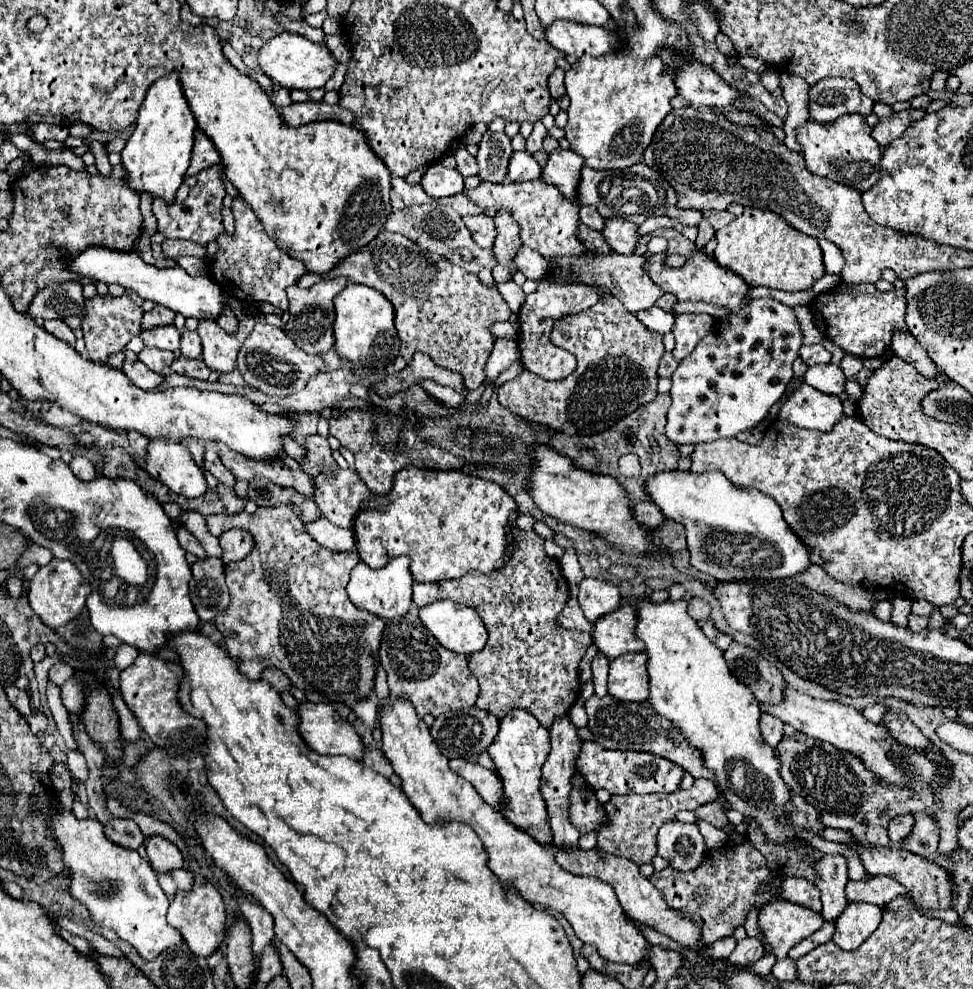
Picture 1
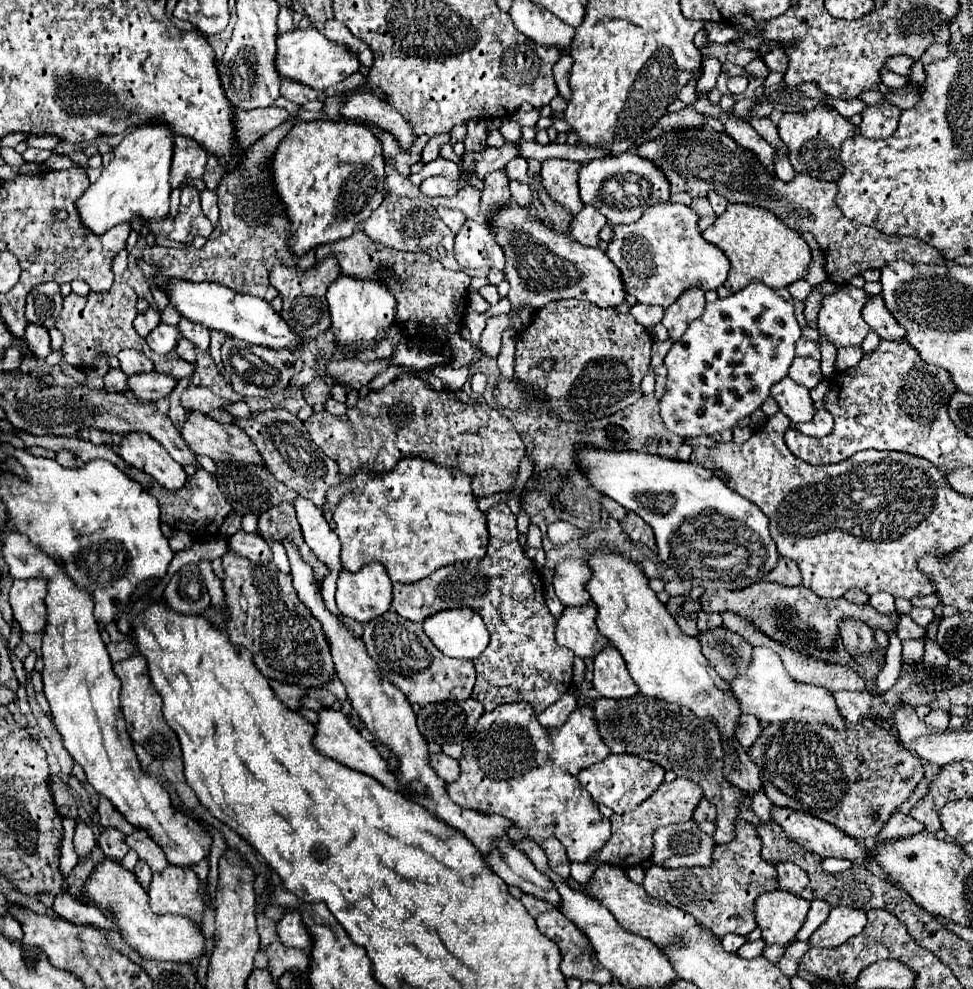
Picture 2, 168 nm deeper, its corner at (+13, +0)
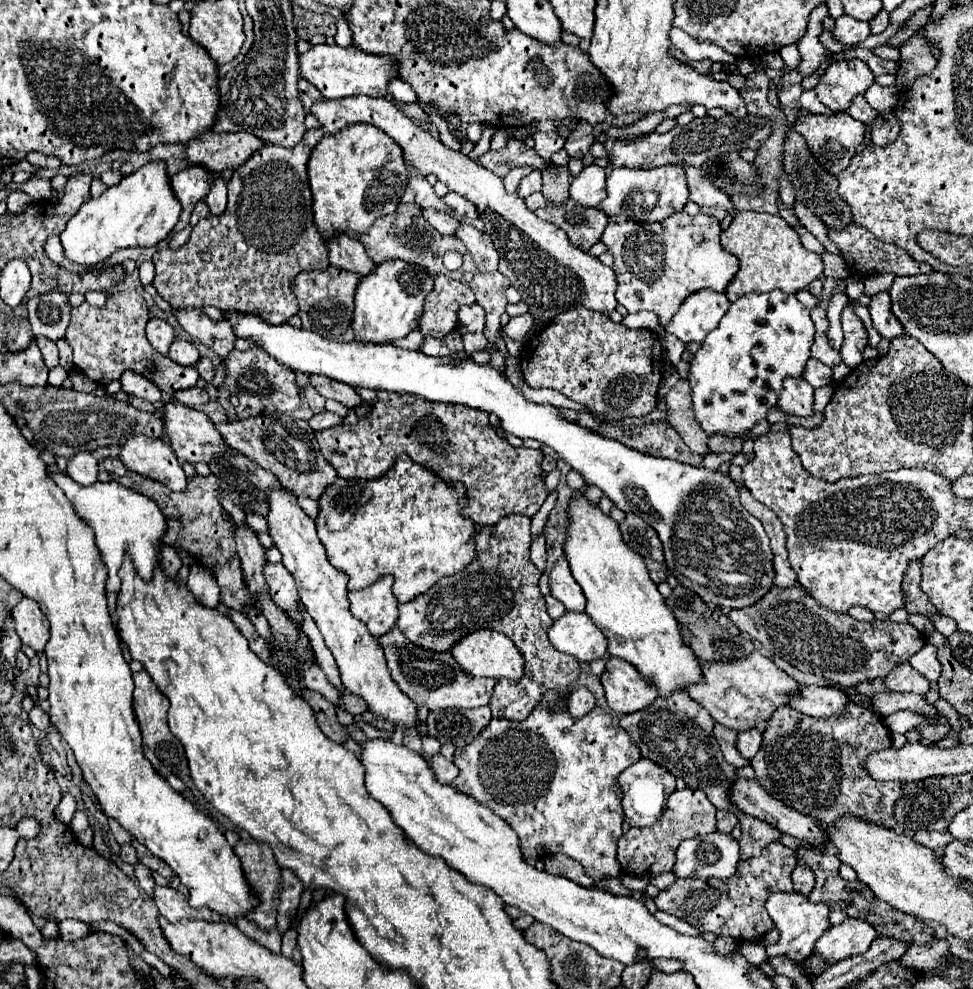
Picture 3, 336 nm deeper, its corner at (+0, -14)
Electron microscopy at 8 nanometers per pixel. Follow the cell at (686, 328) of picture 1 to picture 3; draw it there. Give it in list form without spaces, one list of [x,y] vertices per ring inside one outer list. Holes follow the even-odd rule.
[[[700,290],[688,296],[670,324],[664,326],[668,334],[674,334],[682,342],[702,342],[710,330],[716,328],[724,312],[728,312],[728,298],[720,292]]]

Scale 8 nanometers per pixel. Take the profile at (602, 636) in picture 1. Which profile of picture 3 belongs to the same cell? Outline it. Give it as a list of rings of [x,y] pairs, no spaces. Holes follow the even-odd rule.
[[[564,612],[548,628],[548,638],[558,652],[582,662],[592,662],[608,654],[604,634],[582,612]]]

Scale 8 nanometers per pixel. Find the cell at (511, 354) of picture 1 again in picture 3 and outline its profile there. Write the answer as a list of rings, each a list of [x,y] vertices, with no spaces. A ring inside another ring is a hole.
[[[526,312],[526,314],[520,314],[520,316],[510,318],[510,322],[504,326],[504,332],[506,332],[510,338],[514,338],[514,340],[524,342],[530,328],[532,328],[532,314]]]

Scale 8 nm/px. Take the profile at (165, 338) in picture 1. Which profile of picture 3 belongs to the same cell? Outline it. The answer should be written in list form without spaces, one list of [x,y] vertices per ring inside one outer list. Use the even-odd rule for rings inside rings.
[[[176,338],[176,340],[172,342],[168,356],[170,356],[174,362],[182,364],[182,366],[196,366],[196,360],[200,360],[198,348],[196,348],[192,342],[180,340],[180,338]]]

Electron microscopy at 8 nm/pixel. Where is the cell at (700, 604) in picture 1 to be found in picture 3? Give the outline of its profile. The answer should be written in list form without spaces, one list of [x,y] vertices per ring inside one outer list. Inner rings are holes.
[[[772,586],[760,602],[732,610],[730,620],[740,628],[740,632],[756,638],[762,646],[778,654],[784,660],[794,660],[796,668],[802,672],[812,672],[824,676],[840,686],[854,686],[862,680],[884,678],[896,666],[910,660],[924,646],[922,634],[908,622],[872,620],[860,622],[850,614],[834,612],[820,602],[816,602],[804,588]]]

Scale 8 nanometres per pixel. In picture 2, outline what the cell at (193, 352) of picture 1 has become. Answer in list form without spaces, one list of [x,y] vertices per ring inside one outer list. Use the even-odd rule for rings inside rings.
[[[181,338],[179,342],[177,342],[177,348],[175,348],[175,354],[177,356],[181,356],[183,360],[187,360],[187,362],[195,362],[195,348],[193,348],[193,344],[189,342],[189,340],[185,340],[185,338]]]

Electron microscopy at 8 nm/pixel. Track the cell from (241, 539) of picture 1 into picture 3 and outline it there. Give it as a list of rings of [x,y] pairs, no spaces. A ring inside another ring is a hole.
[[[266,564],[264,576],[266,576],[266,584],[270,586],[272,600],[278,604],[280,610],[284,610],[288,614],[288,618],[294,622],[294,626],[298,630],[302,630],[304,618],[302,618],[300,606],[298,606],[300,594],[298,594],[296,582],[292,580],[292,574],[282,564]]]

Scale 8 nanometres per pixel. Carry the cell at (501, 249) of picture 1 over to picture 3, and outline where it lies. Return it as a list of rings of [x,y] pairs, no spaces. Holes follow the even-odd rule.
[[[528,166],[512,168],[512,172],[508,172],[508,174],[504,176],[504,186],[506,186],[506,190],[508,190],[510,194],[514,194],[516,188],[518,188],[518,182],[520,182],[524,176],[528,176],[532,170],[534,170],[534,168],[528,168]]]

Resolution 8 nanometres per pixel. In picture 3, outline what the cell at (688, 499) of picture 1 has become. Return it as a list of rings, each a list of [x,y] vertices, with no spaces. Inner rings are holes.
[[[228,312],[228,320],[234,324],[238,338],[254,340],[256,346],[296,372],[322,374],[350,386],[416,394],[430,402],[462,404],[496,414],[504,432],[520,440],[534,438],[550,446],[566,464],[578,470],[588,484],[598,486],[620,510],[634,512],[650,524],[664,544],[668,572],[682,586],[694,590],[704,602],[744,608],[758,602],[764,592],[772,588],[774,568],[770,540],[762,522],[744,510],[738,488],[726,474],[704,466],[654,458],[582,428],[566,420],[556,406],[526,400],[502,370],[490,364],[476,364],[472,358],[432,358],[420,350],[404,350],[392,344],[364,344],[358,340],[332,342],[290,324],[272,326],[256,314]]]

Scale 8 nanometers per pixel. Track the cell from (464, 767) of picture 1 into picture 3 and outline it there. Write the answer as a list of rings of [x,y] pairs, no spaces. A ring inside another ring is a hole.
[[[436,754],[430,758],[430,766],[432,770],[436,772],[436,778],[442,782],[442,784],[450,784],[456,776],[458,776],[458,768],[454,766],[454,762],[446,760],[442,754]]]

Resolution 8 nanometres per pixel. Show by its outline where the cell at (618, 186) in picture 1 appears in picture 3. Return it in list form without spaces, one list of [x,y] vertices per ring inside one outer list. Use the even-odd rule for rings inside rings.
[[[660,166],[648,170],[614,168],[608,172],[608,198],[600,204],[606,216],[628,216],[636,222],[658,222],[680,212],[688,200],[686,174],[680,166]]]

